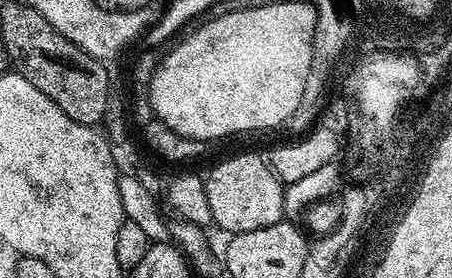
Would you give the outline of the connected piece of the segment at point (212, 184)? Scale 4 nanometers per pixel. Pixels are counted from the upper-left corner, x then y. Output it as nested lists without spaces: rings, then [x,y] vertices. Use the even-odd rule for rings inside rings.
[[[239,154],[236,158],[227,158],[219,162],[208,174],[205,174],[207,195],[209,196],[209,212],[212,223],[223,230],[228,230],[228,235],[234,236],[241,232],[253,232],[257,228],[269,228],[269,224],[284,221],[283,217],[283,191],[284,183],[271,171],[270,165],[263,162],[255,154]]]

